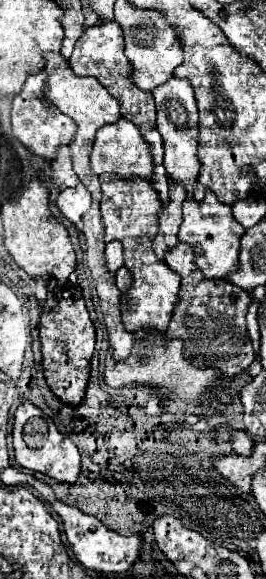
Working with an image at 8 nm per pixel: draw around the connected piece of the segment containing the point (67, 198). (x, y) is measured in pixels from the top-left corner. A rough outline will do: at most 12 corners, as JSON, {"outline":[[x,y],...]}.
{"outline":[[83,183],[63,189],[55,203],[75,225],[91,207]]}

